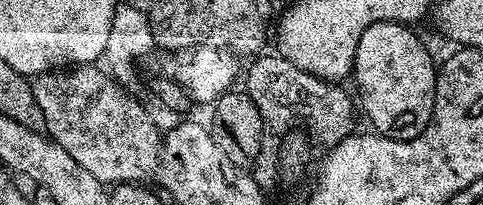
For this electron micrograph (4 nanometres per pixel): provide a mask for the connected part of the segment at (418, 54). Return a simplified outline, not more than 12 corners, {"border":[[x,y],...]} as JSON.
{"border":[[372,23],[352,81],[369,128],[428,127],[436,61],[409,24]]}

